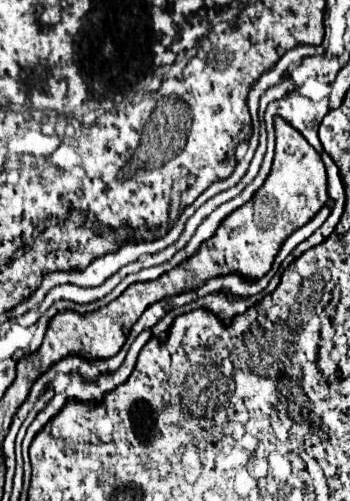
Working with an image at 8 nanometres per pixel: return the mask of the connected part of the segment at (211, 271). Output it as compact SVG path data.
M282 117L274 119L276 127L276 155L272 163L272 171L268 179L264 181L262 189L240 209L236 209L232 215L228 215L216 235L208 239L200 251L184 261L182 265L174 267L172 271L164 273L156 281L146 281L146 283L132 283L114 303L108 307L90 313L90 315L78 315L72 311L58 313L46 331L42 347L26 355L18 361L18 375L16 375L16 385L24 385L24 389L32 389L32 383L46 373L54 363L68 355L78 355L80 359L86 361L98 361L98 359L108 359L114 357L132 325L138 321L138 317L154 303L174 297L186 291L194 291L202 287L206 281L220 277L220 275L230 275L236 273L246 281L258 281L262 279L270 267L272 261L282 247L282 243L300 227L304 227L328 201L328 191L326 191L326 169L316 153L316 149Z

